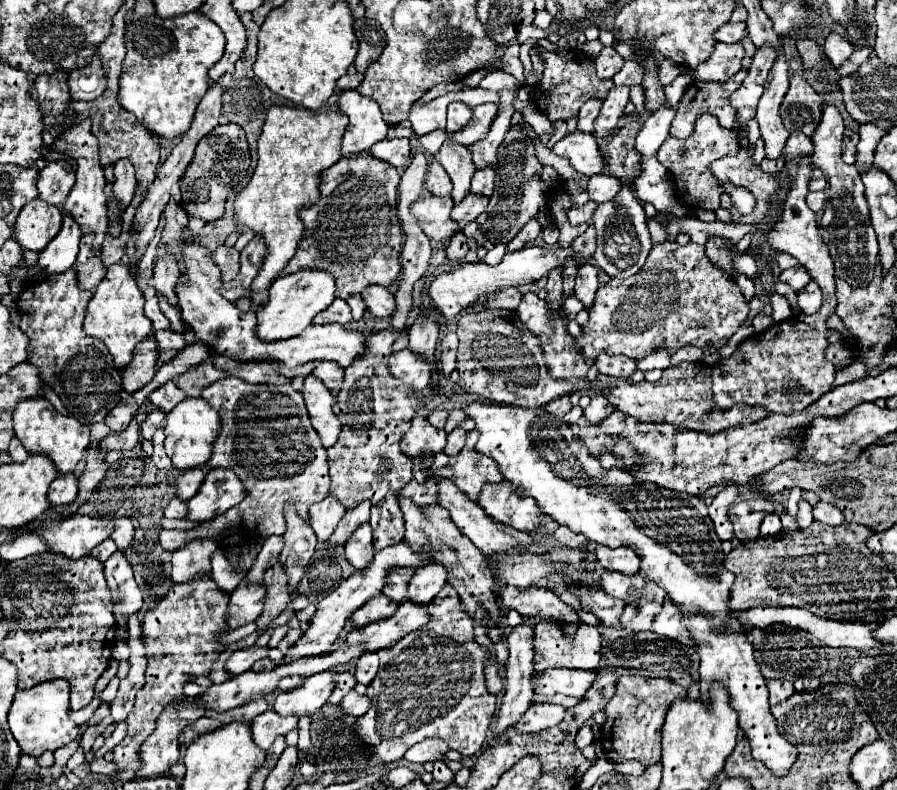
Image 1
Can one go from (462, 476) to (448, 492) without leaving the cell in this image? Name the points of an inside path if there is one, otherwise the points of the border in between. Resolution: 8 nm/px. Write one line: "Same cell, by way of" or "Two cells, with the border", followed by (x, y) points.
Two cells, with the border (434, 477), (451, 479), (459, 487), (459, 490), (461, 490), (461, 492), (467, 494), (467, 496), (471, 500), (478, 502)

